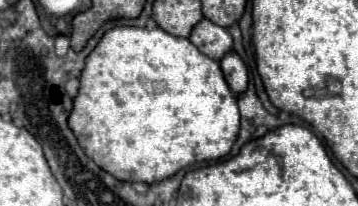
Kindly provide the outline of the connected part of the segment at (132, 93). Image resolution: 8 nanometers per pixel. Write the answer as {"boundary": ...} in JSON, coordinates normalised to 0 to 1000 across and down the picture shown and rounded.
{"boundary":[[[327,121],[316,141],[304,141],[282,199],[271,209],[271,228],[249,257],[249,277],[237,286],[237,335],[226,345],[221,374],[221,451],[204,481],[204,539],[193,558],[193,617],[204,626],[209,665],[221,675],[226,723],[237,723],[237,743],[299,840],[310,840],[316,859],[327,859],[332,879],[360,879],[360,888],[444,888],[478,850],[489,850],[500,820],[539,801],[539,791],[567,791],[567,782],[601,782],[617,762],[634,762],[662,646],[668,646],[668,529],[662,529],[662,481],[651,461],[651,442],[640,432],[628,374],[617,364],[617,325],[606,296],[573,277],[528,189],[511,180],[489,180],[472,170],[466,150],[455,150],[450,131],[433,141],[405,141],[405,131],[372,131],[372,121]]]}

